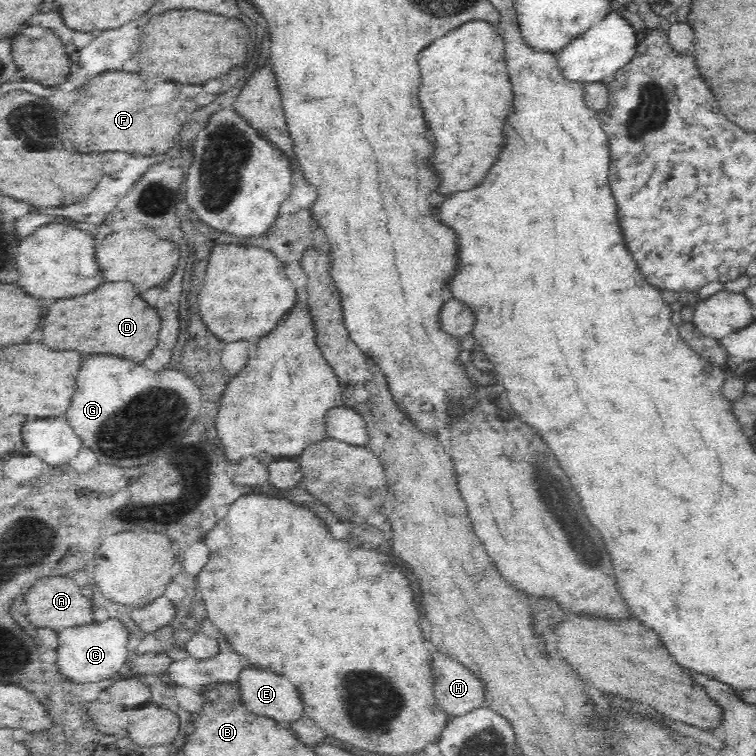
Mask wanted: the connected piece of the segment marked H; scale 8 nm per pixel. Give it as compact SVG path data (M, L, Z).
M437 650L430 658L432 658L431 666L435 678L435 697L444 712L450 717L460 716L460 714L470 712L478 705L484 705L486 687L474 672L442 650Z

